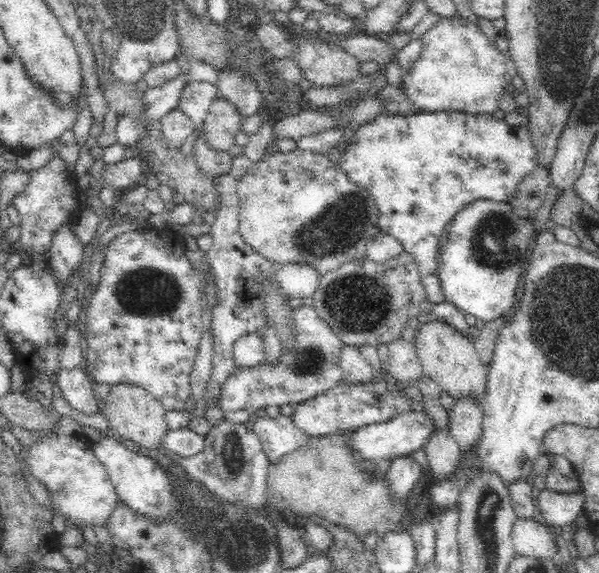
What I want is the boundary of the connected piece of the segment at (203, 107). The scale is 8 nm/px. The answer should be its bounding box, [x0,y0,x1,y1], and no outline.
[177,80,220,130]

